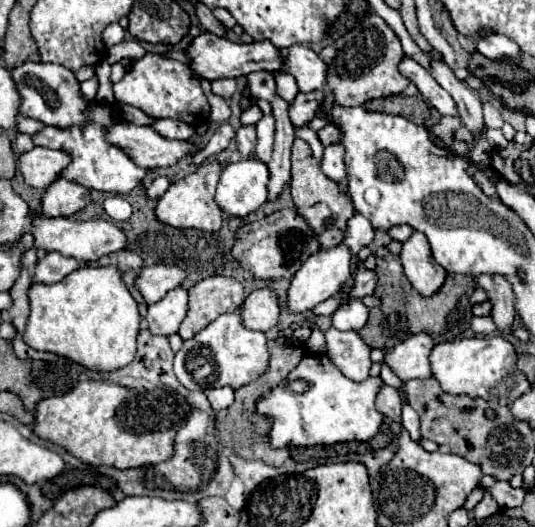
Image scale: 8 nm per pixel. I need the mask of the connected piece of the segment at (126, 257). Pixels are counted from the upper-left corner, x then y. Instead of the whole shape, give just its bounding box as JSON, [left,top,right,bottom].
[90,251,146,305]

